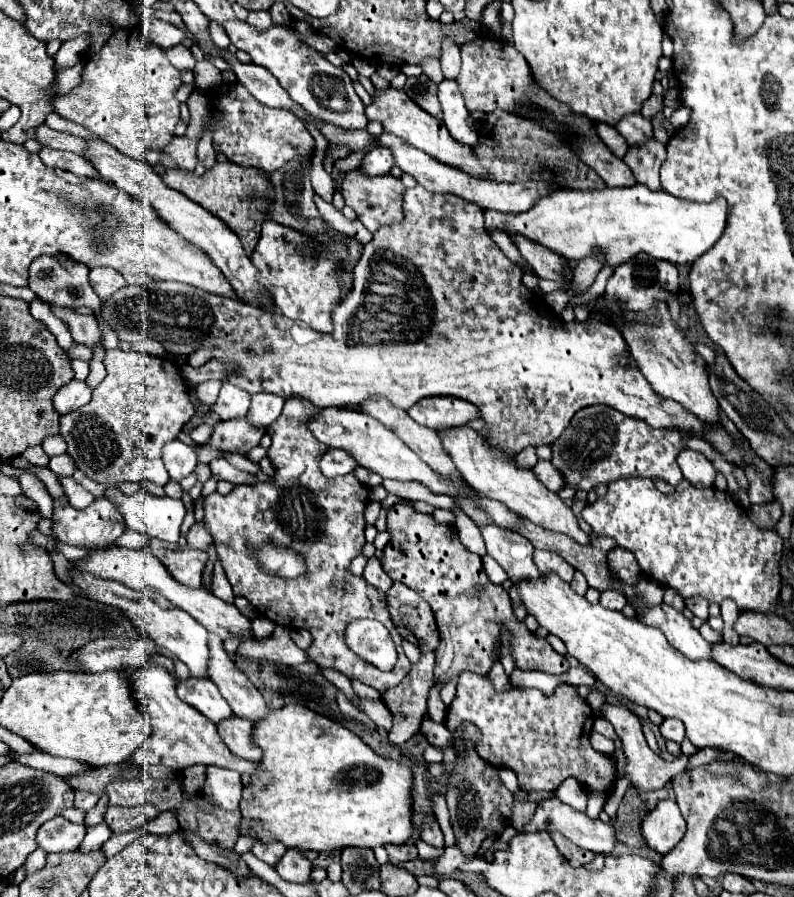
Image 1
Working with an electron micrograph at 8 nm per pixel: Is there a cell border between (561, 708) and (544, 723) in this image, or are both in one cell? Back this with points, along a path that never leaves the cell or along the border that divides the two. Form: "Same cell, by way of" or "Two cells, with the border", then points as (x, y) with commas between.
Same cell, by way of (547, 721)

